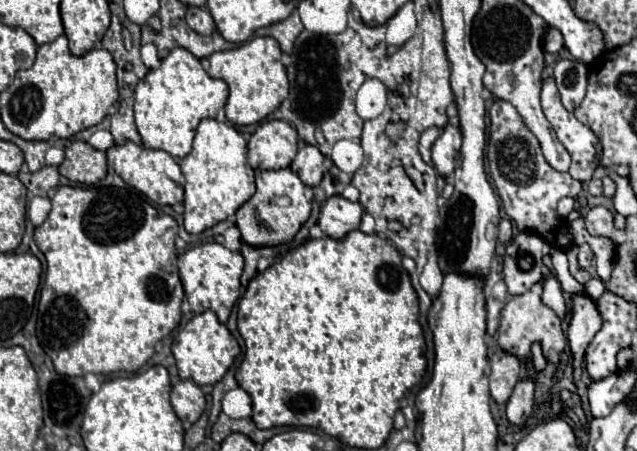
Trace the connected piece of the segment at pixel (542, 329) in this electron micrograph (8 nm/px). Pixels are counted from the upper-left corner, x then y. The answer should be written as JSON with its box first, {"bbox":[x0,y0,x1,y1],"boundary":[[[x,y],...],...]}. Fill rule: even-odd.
{"bbox":[499,282,565,362],"boundary":[[[537,282],[531,290],[527,290],[525,294],[519,296],[511,296],[505,304],[505,308],[501,310],[501,326],[499,326],[499,346],[509,352],[515,354],[517,358],[525,358],[531,354],[531,344],[533,342],[541,342],[543,346],[543,354],[549,362],[559,362],[559,354],[565,348],[565,334],[561,330],[561,320],[559,316],[547,308],[541,302],[541,282]]]}

